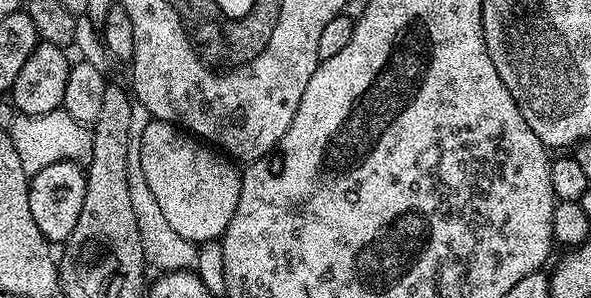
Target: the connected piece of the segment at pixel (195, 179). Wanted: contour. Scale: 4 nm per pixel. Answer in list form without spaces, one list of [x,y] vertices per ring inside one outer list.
[[[154,118],[148,122],[139,131],[139,166],[151,193],[155,193],[163,217],[187,241],[200,245],[220,240],[227,225],[231,225],[231,217],[235,217],[235,205],[239,205],[242,172],[236,171],[234,164],[212,146],[186,133],[176,123]]]

